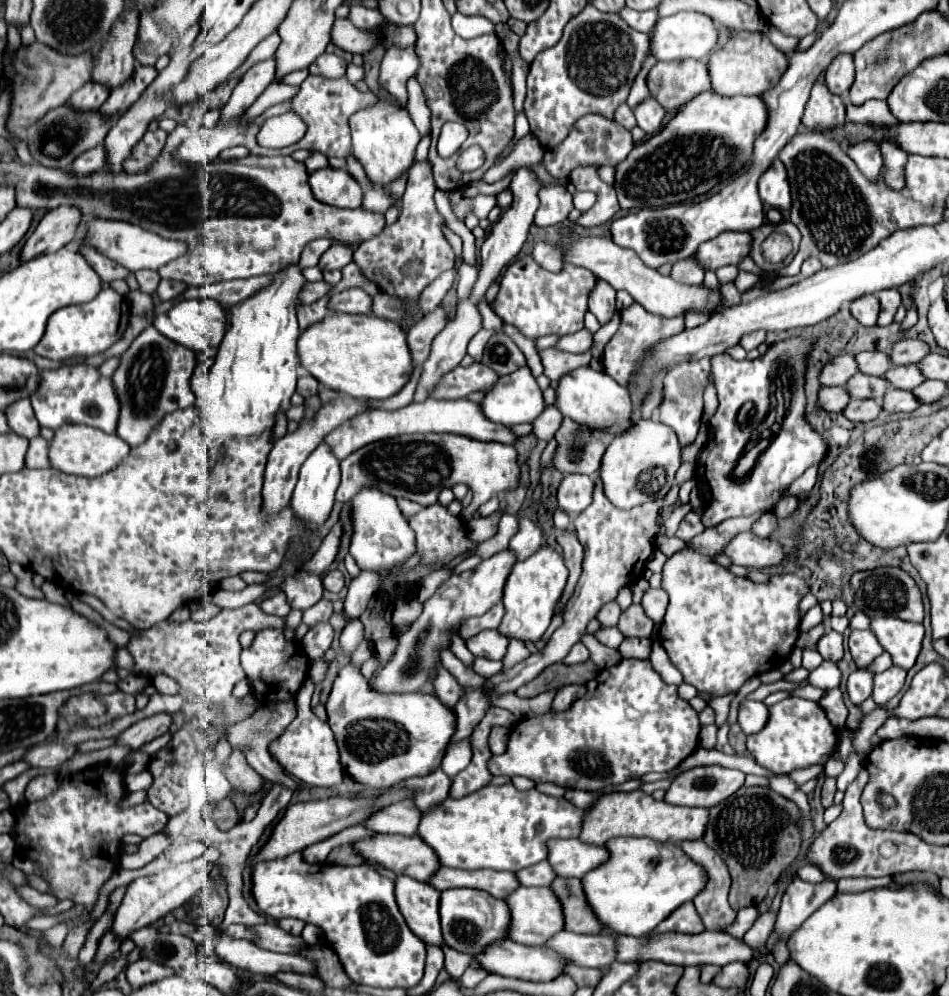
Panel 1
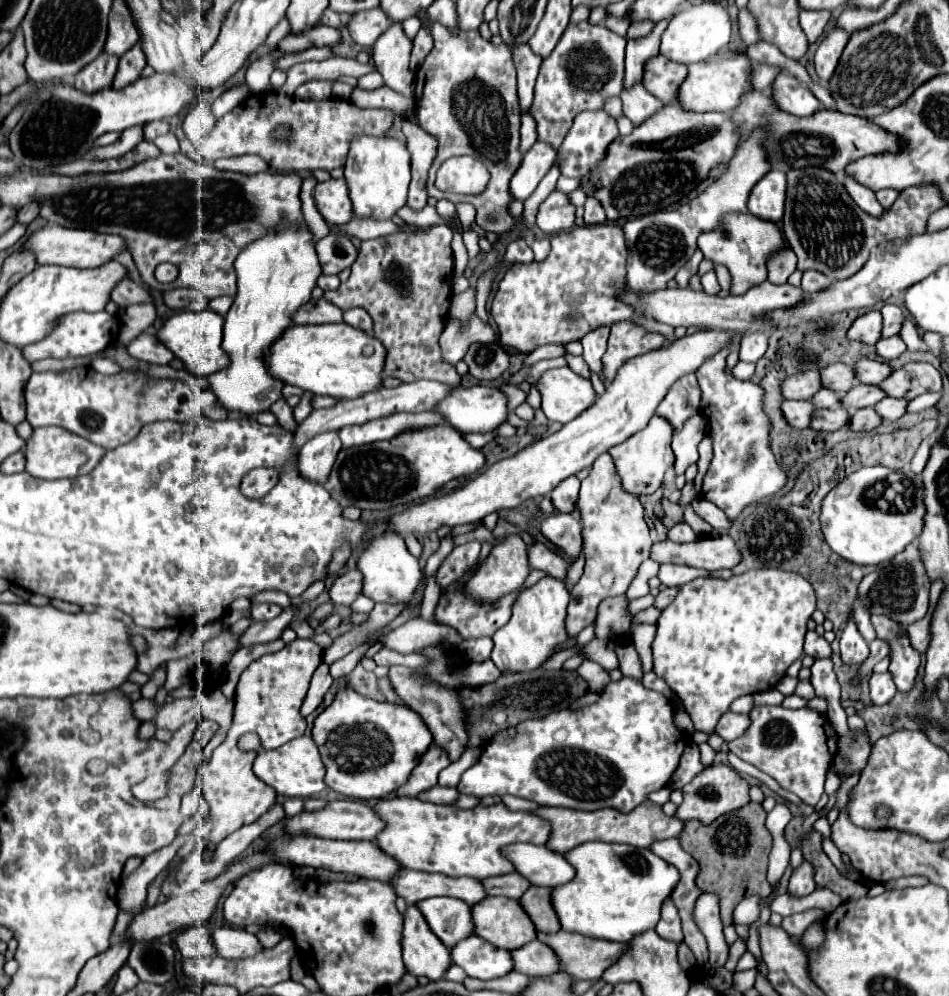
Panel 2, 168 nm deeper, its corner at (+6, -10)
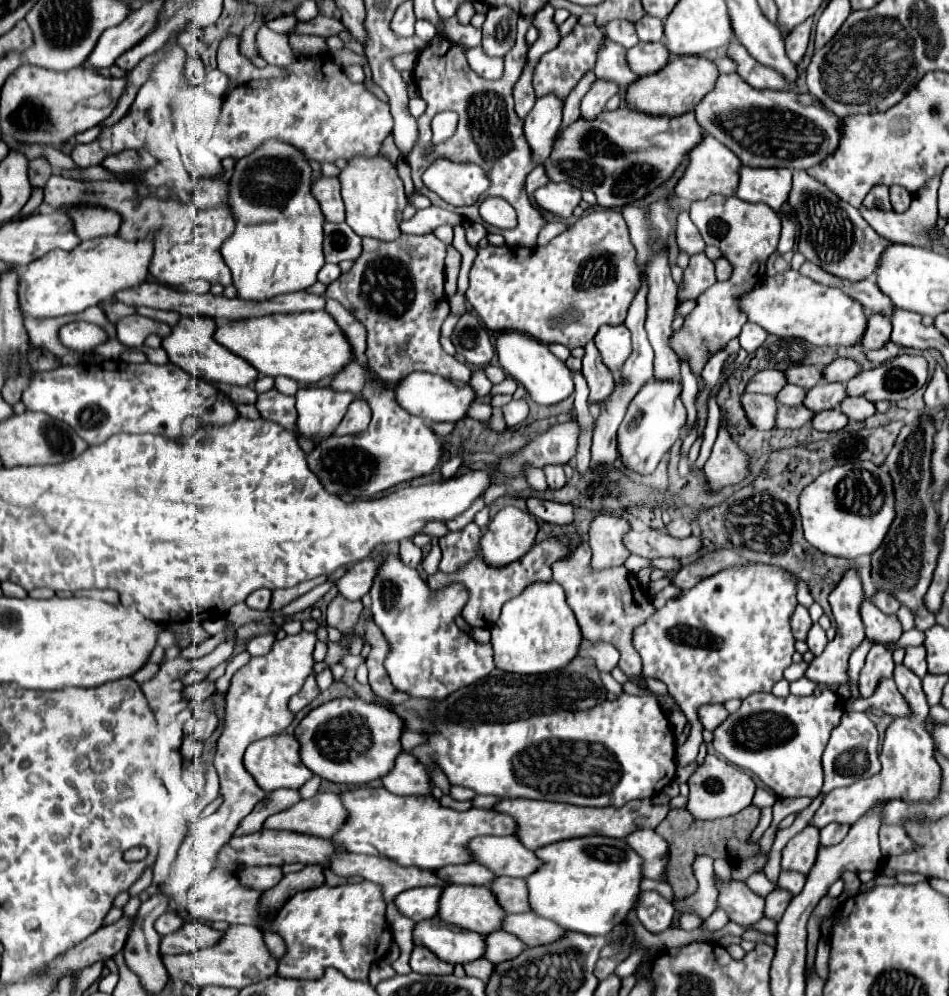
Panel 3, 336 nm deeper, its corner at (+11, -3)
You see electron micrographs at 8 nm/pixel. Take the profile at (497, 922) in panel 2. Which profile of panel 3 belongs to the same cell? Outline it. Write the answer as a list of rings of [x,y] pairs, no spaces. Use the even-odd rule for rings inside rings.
[[[457,886],[443,888],[439,918],[445,922],[477,932],[493,934],[501,930],[507,912],[499,906],[497,896],[487,886]]]

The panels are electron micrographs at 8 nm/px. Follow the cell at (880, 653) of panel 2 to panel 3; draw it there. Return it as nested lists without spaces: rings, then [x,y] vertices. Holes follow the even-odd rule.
[[[877,592],[875,594],[875,598],[873,598],[873,604],[883,612],[883,614],[897,614],[897,610],[901,608],[901,604],[893,598],[893,596],[889,596],[889,594],[885,594],[885,592]]]

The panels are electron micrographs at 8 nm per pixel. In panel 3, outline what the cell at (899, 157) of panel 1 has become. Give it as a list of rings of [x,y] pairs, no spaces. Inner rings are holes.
[[[875,186],[875,188],[871,188],[871,192],[867,194],[863,206],[889,210],[891,208],[891,204],[889,204],[889,188],[887,186]]]

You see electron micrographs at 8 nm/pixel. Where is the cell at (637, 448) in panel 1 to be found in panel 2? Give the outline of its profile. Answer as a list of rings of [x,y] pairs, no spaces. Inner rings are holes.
[[[654,415],[642,431],[634,433],[630,439],[626,439],[624,443],[620,443],[620,445],[612,447],[612,451],[608,451],[614,459],[614,465],[622,479],[624,491],[628,491],[632,495],[642,495],[642,493],[650,495],[662,485],[664,473],[674,465],[674,453],[670,449],[672,435],[674,435],[674,427],[664,417]]]

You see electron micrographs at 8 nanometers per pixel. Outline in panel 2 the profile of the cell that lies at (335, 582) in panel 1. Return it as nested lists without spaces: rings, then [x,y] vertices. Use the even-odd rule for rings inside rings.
[[[350,569],[346,571],[344,575],[340,575],[332,587],[330,587],[330,597],[334,603],[340,603],[340,605],[346,605],[350,607],[354,603],[354,599],[362,593],[362,575],[358,569]]]

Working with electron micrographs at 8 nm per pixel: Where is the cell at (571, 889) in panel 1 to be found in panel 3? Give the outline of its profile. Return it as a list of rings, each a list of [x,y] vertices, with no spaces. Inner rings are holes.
[[[499,876],[495,884],[491,884],[491,890],[495,890],[499,904],[505,908],[505,912],[531,912],[529,906],[529,890],[525,880],[515,880],[509,876]]]

